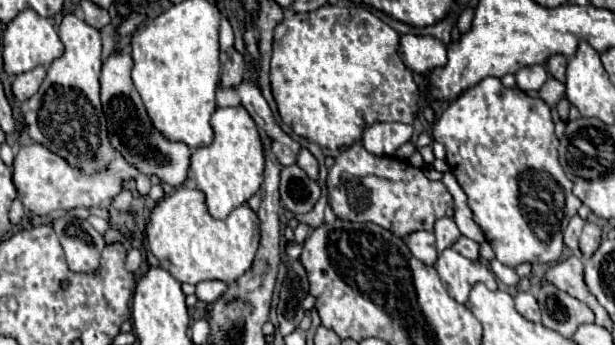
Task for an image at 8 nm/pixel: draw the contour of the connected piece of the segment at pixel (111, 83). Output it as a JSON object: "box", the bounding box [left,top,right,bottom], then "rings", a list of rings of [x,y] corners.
{"box":[100,51,190,187],"rings":[[[112,51],[102,63],[102,75],[100,75],[102,107],[104,107],[104,115],[108,119],[108,131],[110,131],[112,145],[130,163],[134,163],[142,173],[158,175],[164,183],[170,183],[176,187],[188,175],[190,149],[184,143],[168,143],[152,127],[152,123],[144,111],[142,99],[130,79],[130,69],[132,69],[132,57],[128,57],[128,53],[124,53],[124,51]]]}

